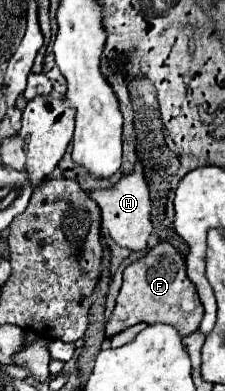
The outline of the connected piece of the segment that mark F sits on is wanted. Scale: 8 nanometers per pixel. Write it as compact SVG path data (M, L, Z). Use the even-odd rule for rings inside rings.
M158 243L142 259L134 261L124 271L124 283L116 299L116 307L106 323L106 337L136 325L136 323L170 323L184 337L194 333L202 321L204 307L198 299L194 283L186 275L186 261L170 243Z

